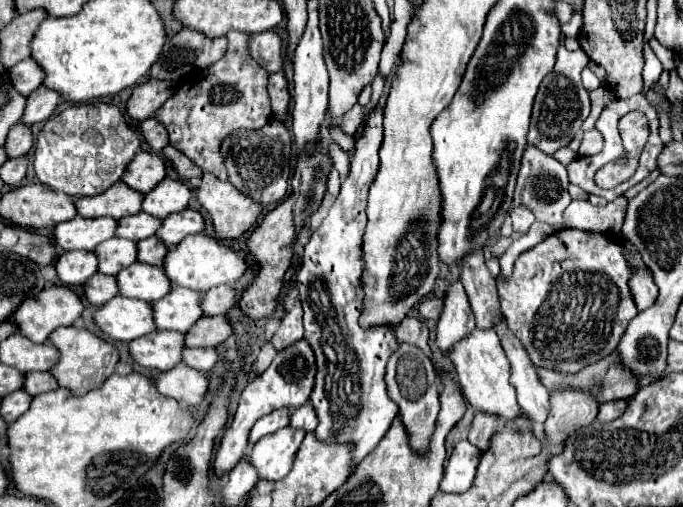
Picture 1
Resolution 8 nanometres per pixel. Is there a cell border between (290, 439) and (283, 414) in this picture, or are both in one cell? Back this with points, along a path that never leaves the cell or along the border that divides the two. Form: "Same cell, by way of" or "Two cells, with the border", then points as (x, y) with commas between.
Two cells, with the border (250, 445), (254, 445), (260, 438), (268, 434), (277, 432), (280, 428), (289, 426)

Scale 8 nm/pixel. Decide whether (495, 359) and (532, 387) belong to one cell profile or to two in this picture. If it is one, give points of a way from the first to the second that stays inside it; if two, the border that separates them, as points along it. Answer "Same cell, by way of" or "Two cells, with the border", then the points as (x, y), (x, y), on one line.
Two cells, with the border (493, 329), (498, 333), (502, 348), (508, 357), (509, 365), (511, 365), (511, 381), (516, 387), (517, 401), (524, 411), (524, 415)

